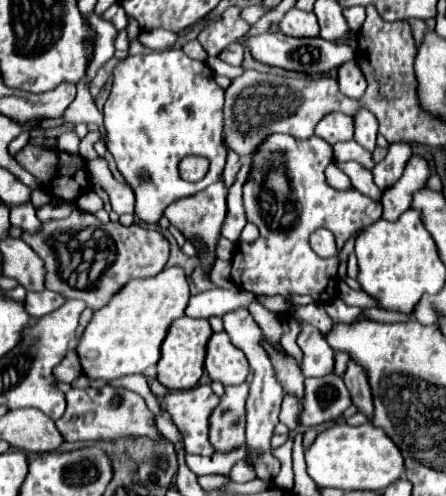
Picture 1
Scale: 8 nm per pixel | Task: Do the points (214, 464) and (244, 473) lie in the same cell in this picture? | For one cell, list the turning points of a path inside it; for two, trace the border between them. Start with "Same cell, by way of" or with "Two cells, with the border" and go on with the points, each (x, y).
Two cells, with the border (229, 476), (231, 469), (239, 461), (244, 460)

